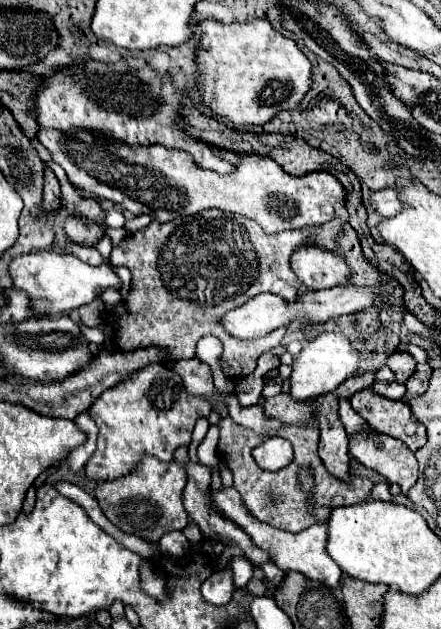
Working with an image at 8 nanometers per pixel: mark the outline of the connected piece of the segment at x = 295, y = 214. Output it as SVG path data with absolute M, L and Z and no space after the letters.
M40 129L38 141L50 151L68 175L70 183L94 197L120 203L130 213L150 213L156 221L172 221L182 215L196 215L204 209L220 209L226 213L240 213L254 219L266 233L284 229L302 229L304 225L322 225L336 217L344 207L344 187L328 171L312 171L308 175L290 175L270 157L238 155L214 147L214 151L228 159L236 169L220 175L198 167L190 153L182 149L168 149L164 145L128 147L120 139L104 139L92 131L56 131Z

